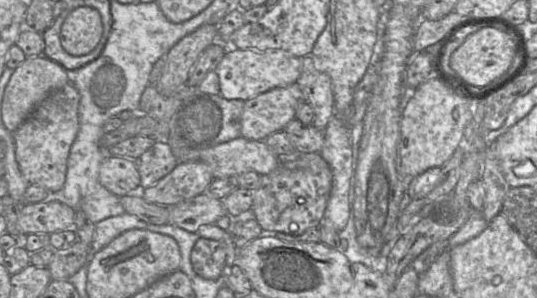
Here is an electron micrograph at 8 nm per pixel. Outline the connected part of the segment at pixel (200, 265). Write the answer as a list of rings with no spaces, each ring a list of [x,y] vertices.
[[[200,238],[192,249],[191,263],[194,271],[202,278],[218,279],[227,272],[225,244]]]

